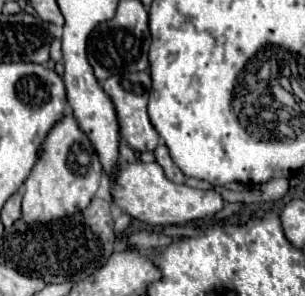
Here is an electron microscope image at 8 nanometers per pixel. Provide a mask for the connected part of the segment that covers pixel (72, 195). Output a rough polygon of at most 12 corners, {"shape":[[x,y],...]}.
{"shape":[[72,115],[46,135],[24,181],[26,223],[90,205],[96,149]]}

